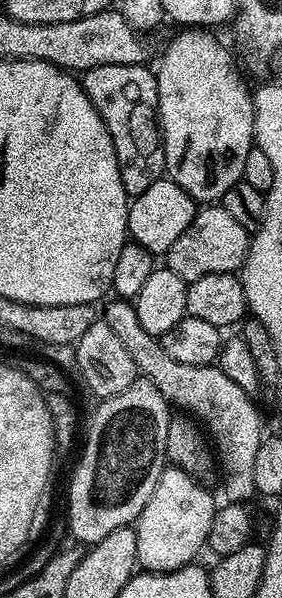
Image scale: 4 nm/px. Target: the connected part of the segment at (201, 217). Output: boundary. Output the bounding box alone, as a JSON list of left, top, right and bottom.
[165,204,250,284]

